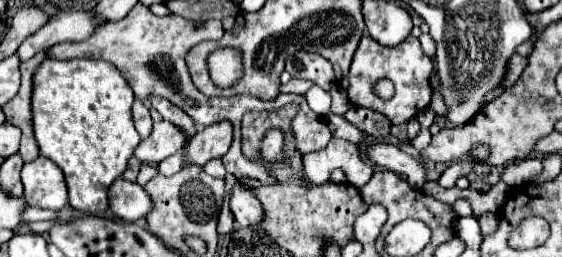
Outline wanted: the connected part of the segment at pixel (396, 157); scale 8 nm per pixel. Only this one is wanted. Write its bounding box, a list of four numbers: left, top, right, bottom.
[366,143,426,189]

